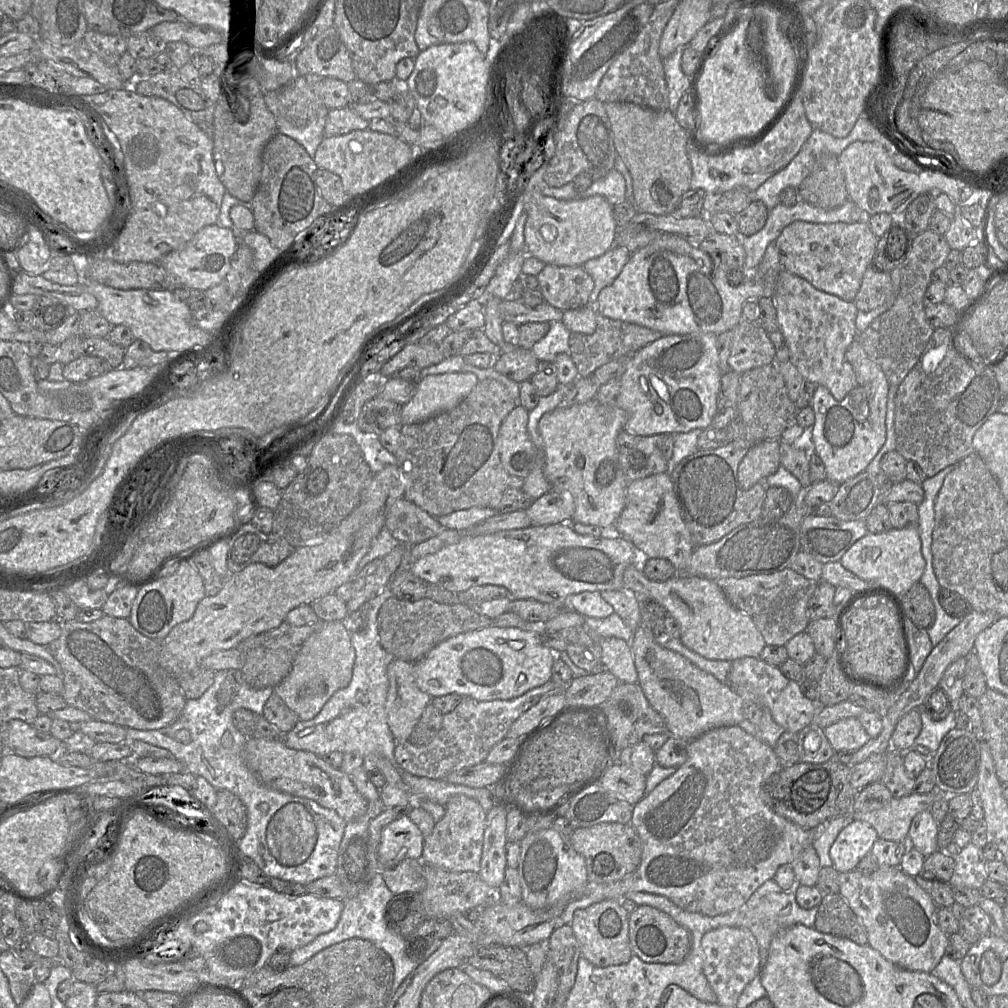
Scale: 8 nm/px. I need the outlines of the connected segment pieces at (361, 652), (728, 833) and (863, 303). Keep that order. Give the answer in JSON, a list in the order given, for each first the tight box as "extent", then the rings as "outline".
[{"extent":[283,584,395,761],"outline":[[[387,584],[365,604],[363,626],[350,631],[356,657],[352,679],[345,688],[336,691],[321,711],[310,720],[299,720],[294,728],[284,733],[283,742],[291,748],[315,753],[321,757],[333,751],[358,752],[365,755],[383,755],[394,761],[394,736],[387,722],[386,700],[389,689],[387,668],[395,657],[381,645],[377,627],[378,611],[383,602],[392,595]]]},{"extent":[583,725,818,916],"outline":[[[739,725],[724,726],[712,729],[690,741],[688,758],[675,773],[658,784],[650,793],[633,805],[631,825],[635,829],[642,848],[639,868],[631,875],[613,883],[595,883],[588,881],[583,895],[596,895],[604,899],[621,900],[628,892],[647,892],[662,895],[687,912],[700,913],[707,916],[718,916],[731,912],[744,905],[754,892],[766,881],[773,880],[778,868],[792,863],[801,853],[813,844],[818,830],[807,830],[775,813],[763,800],[762,790],[768,780],[783,768],[774,749],[757,737],[745,732]]]},{"extent":[853,264,892,311],"outline":[[[873,264],[867,267],[853,303],[860,311],[869,311],[882,305],[892,294],[890,272],[882,271]]]}]

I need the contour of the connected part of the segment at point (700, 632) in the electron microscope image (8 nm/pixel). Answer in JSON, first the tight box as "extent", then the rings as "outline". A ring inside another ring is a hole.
{"extent":[623,557,766,661],"outline":[[[639,557],[638,562],[625,569],[623,575],[624,586],[634,591],[642,599],[653,599],[659,602],[678,621],[681,633],[680,639],[687,648],[709,660],[733,661],[744,657],[760,658],[760,654],[766,646],[763,635],[747,613],[737,609],[730,603],[715,581],[682,573],[677,573],[674,577],[663,582],[652,581],[643,573],[640,564],[641,557]]]}

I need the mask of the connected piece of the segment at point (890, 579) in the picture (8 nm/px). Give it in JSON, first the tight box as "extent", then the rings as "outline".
{"extent":[840,528,925,596],"outline":[[[892,528],[882,533],[867,533],[857,540],[842,556],[840,563],[861,579],[889,589],[899,596],[904,596],[911,586],[920,582],[925,569],[922,555],[922,543],[919,528]]]}

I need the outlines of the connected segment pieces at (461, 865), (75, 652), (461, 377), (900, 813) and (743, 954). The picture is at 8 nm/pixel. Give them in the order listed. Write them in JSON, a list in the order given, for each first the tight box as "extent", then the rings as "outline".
[{"extent":[421,796,486,872],"outline":[[[467,796],[452,797],[445,805],[444,816],[424,838],[421,861],[450,872],[475,872],[481,868],[486,813],[480,804]]]},{"extent":[48,615,186,730],"outline":[[[103,615],[100,619],[88,623],[83,623],[78,620],[63,622],[60,636],[48,645],[48,649],[59,662],[62,670],[64,683],[62,697],[66,704],[86,712],[95,720],[138,730],[157,730],[174,723],[180,717],[184,709],[186,698],[181,690],[178,679],[160,665],[161,642],[142,635],[131,625],[128,619]]]},{"extent":[401,373,478,424],"outline":[[[444,373],[432,374],[423,378],[416,385],[415,393],[402,406],[401,424],[415,424],[423,422],[439,413],[455,408],[475,387],[478,378],[473,373]]]},{"extent":[845,790,943,842],"outline":[[[937,790],[926,794],[913,792],[904,797],[893,797],[879,810],[865,813],[852,812],[845,816],[869,823],[881,839],[902,842],[907,839],[913,818],[922,811],[930,810],[940,795],[943,794]]]},{"extent":[702,927,761,1007],"outline":[[[719,927],[708,931],[702,937],[705,954],[704,974],[717,997],[717,1003],[736,1007],[746,986],[761,972],[758,942],[746,927]]]}]

